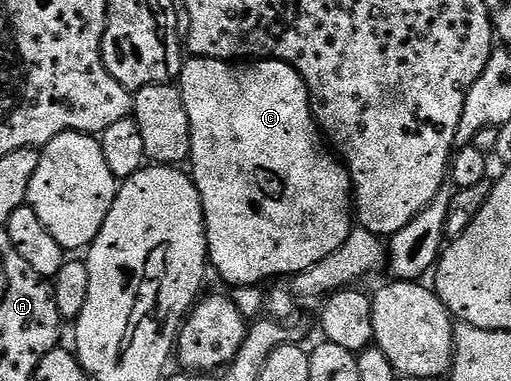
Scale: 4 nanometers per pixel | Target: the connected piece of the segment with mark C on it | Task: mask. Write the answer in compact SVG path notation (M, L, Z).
M193 56L181 67L179 85L181 88L181 95L183 96L183 104L187 108L187 120L189 121L189 131L191 132L191 148L189 149L191 163L193 162L191 177L193 183L197 185L197 191L201 197L201 207L205 213L205 239L209 241L209 262L211 263L212 269L213 266L217 269L217 274L223 281L230 282L230 287L236 288L238 286L257 286L258 284L262 284L261 282L267 281L268 278L281 278L284 274L286 274L286 276L292 276L299 272L303 272L307 268L311 268L311 264L319 264L319 260L323 260L323 256L331 256L331 252L335 252L335 248L339 248L345 243L349 231L354 229L355 226L353 181L349 178L349 172L345 169L344 162L341 161L336 153L331 152L316 120L313 119L313 109L309 103L309 90L305 87L305 82L299 76L299 72L295 72L295 68L291 68L287 64L283 64L276 60L226 60L224 58L198 58Z

